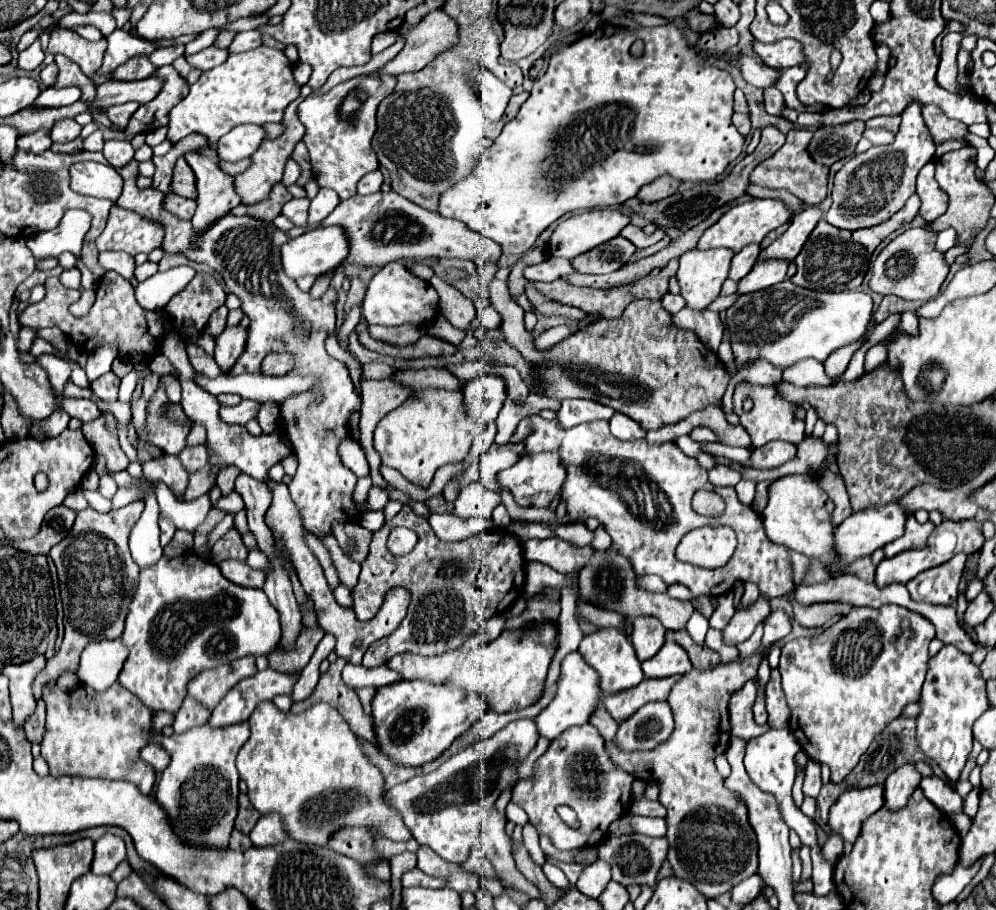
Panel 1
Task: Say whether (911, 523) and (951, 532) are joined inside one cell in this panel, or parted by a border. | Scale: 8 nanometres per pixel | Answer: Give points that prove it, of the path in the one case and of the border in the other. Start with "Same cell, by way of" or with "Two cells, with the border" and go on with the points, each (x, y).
Two cells, with the border (886, 558), (895, 557), (896, 555), (898, 555), (898, 553), (902, 553), (902, 551), (924, 549), (929, 537), (931, 536), (936, 526)

